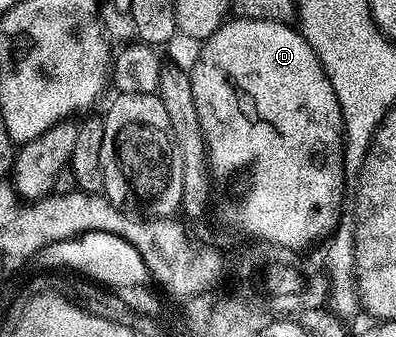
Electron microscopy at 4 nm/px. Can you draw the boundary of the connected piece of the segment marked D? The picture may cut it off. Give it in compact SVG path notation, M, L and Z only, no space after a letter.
M227 18L225 23L216 29L201 44L198 60L189 68L192 81L192 98L196 100L196 113L200 117L200 129L206 142L206 157L211 172L218 175L230 175L233 171L242 171L250 167L250 188L245 188L246 211L250 211L250 223L254 223L254 231L262 231L262 235L270 235L270 239L282 239L282 243L295 243L299 249L306 249L313 243L321 244L333 232L340 222L338 214L342 211L342 190L346 187L347 168L344 166L344 136L342 134L342 114L340 101L336 101L336 93L332 89L332 81L324 73L318 55L308 45L302 32L289 23L276 21L256 21L255 19Z

